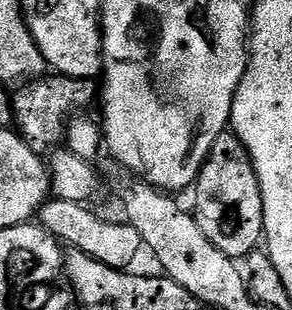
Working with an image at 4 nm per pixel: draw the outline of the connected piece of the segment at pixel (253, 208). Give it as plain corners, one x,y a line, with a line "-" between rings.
220,134
197,175
197,210
195,217
204,236
219,251
234,260
248,259
262,245
265,233
261,185
249,153
236,134

